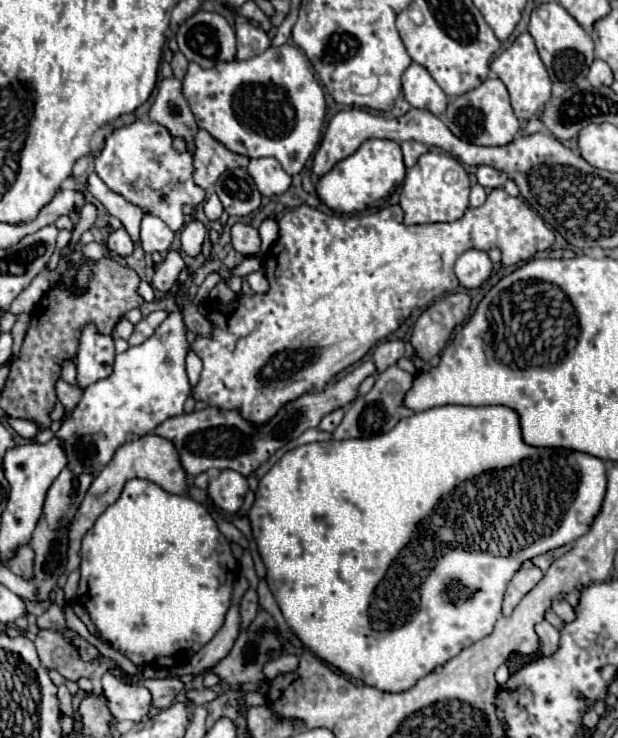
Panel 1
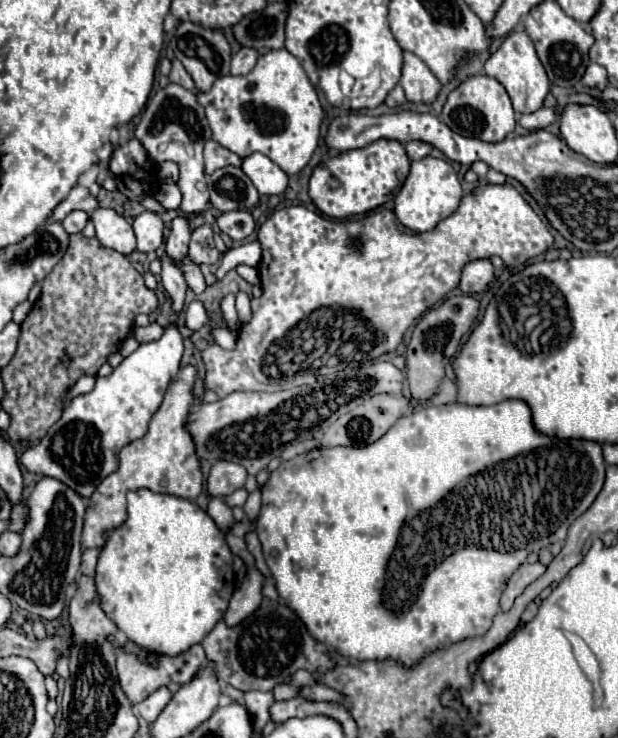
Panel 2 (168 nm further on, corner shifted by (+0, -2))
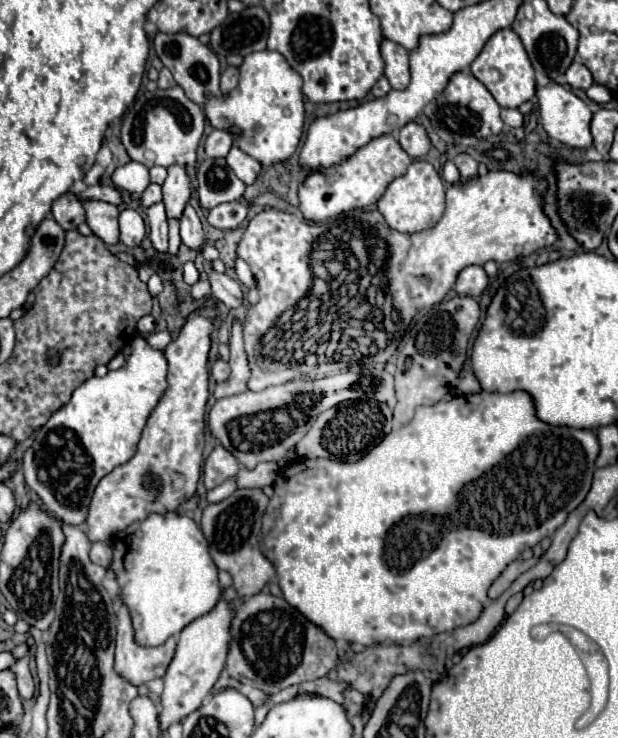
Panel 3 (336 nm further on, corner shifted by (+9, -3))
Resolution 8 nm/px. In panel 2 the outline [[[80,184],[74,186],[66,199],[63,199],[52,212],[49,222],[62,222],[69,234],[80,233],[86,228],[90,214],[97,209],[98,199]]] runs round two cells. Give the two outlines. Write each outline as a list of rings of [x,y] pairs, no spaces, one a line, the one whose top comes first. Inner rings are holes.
[[[80,184],[74,186],[66,199],[63,199],[52,212],[52,216],[49,218],[49,222],[61,222],[65,219],[66,215],[70,214],[70,211],[82,210],[91,214],[94,209],[97,209],[98,199],[94,195],[90,195],[90,191],[86,187]]]
[[[82,210],[70,211],[70,214],[66,215],[63,219],[62,226],[69,234],[80,233],[86,228],[88,220],[91,220],[90,214]]]

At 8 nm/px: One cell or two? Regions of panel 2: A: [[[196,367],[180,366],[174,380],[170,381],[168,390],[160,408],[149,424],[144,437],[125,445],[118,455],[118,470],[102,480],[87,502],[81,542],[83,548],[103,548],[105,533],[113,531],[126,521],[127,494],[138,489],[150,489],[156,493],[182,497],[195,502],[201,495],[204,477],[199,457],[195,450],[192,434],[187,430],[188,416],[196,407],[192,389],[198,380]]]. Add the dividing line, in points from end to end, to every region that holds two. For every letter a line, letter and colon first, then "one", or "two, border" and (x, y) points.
A: one

